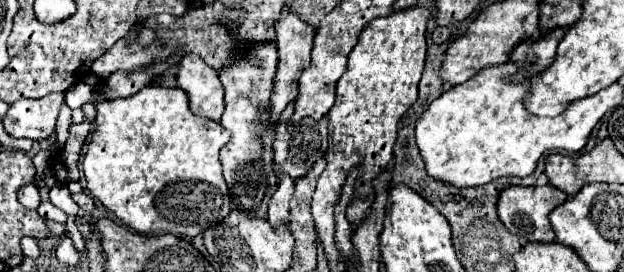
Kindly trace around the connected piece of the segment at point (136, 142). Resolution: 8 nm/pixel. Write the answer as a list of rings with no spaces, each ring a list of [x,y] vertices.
[[[77,83],[65,93],[65,102],[72,109],[86,102],[97,103],[95,130],[91,134],[83,172],[87,190],[103,202],[125,226],[139,234],[175,234],[179,238],[193,238],[205,228],[217,226],[231,212],[231,196],[225,184],[219,152],[231,140],[231,132],[221,124],[195,116],[189,110],[187,96],[181,88],[163,88],[149,84],[129,98],[101,100],[89,85]]]

